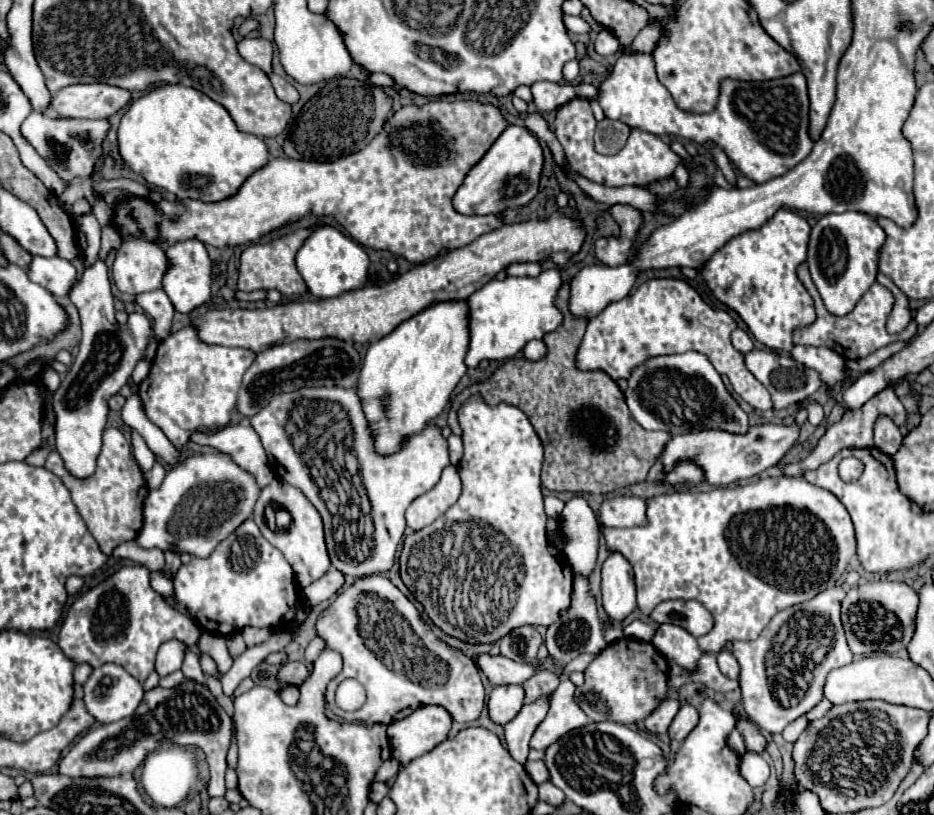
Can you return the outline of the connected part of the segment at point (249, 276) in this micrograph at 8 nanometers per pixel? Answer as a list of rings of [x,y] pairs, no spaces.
[[[297,229],[295,233],[279,237],[271,243],[249,245],[239,257],[239,291],[277,289],[281,295],[287,295],[287,297],[305,293],[307,285],[295,267],[295,255],[309,235],[311,235],[309,229]]]

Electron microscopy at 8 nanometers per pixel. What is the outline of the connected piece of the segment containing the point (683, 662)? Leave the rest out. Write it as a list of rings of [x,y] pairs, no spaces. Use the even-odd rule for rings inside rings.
[[[659,625],[659,631],[655,633],[651,643],[655,645],[655,649],[659,649],[659,653],[663,653],[665,659],[675,661],[689,673],[697,671],[701,649],[697,645],[697,639],[691,637],[691,633],[687,633],[683,627]]]

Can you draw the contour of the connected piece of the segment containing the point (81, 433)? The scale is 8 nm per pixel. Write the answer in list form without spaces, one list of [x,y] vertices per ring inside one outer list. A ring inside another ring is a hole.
[[[101,257],[85,267],[83,277],[75,281],[69,291],[69,299],[75,303],[81,315],[83,339],[77,359],[67,371],[61,387],[53,393],[55,435],[57,451],[65,461],[65,467],[75,477],[89,477],[95,473],[95,461],[101,449],[101,433],[107,423],[109,399],[129,383],[131,373],[147,347],[151,325],[143,313],[131,313],[127,325],[117,325],[113,315],[113,295],[109,287],[107,265]]]

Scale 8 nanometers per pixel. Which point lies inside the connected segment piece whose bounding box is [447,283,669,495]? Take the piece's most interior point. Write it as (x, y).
(592, 445)

